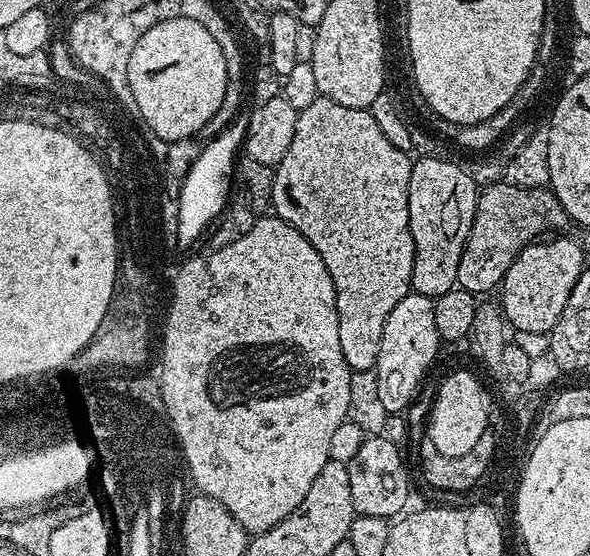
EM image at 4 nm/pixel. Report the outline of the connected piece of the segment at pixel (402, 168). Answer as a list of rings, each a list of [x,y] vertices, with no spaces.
[[[318,99],[311,103],[305,110],[296,114],[297,122],[291,135],[291,143],[287,151],[282,155],[281,160],[275,166],[273,180],[271,182],[271,206],[272,212],[286,221],[295,231],[299,231],[315,247],[319,259],[327,267],[331,275],[333,290],[337,293],[337,326],[339,327],[339,347],[343,359],[354,371],[372,370],[377,364],[379,355],[379,343],[383,335],[383,327],[389,313],[397,306],[404,297],[411,292],[413,283],[413,263],[415,260],[415,242],[413,240],[413,231],[409,223],[409,206],[411,204],[411,186],[413,180],[411,173],[414,162],[409,159],[410,154],[406,150],[395,147],[379,131],[375,123],[372,112],[369,109],[356,109],[355,107],[343,107],[339,103],[331,100]]]

